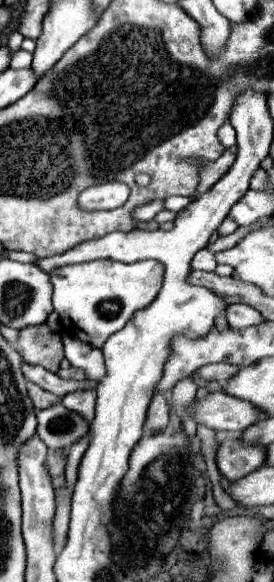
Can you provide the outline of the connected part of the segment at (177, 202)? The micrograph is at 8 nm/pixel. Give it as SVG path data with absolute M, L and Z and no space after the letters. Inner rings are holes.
M172 196L168 200L164 200L164 208L166 210L172 210L172 212L180 212L182 208L186 208L190 204L188 198L182 198L182 196Z

